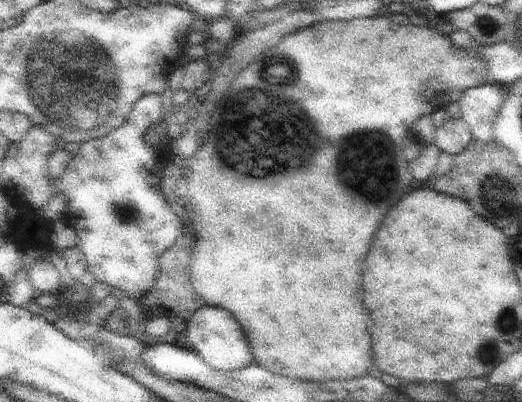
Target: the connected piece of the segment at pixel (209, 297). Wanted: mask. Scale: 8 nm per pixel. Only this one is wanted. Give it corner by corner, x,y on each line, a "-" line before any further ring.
388,16
384,17
364,17
352,19
351,21
343,21
338,19
337,21
320,21
314,23
312,26
300,29
295,33
286,35
276,46
273,46
270,50
264,52
251,62
237,77
236,80
228,87
226,94
216,103
214,110
211,112
210,120
210,136
208,140
200,144
196,152
193,154
192,160
187,164
185,170
185,182
183,187
183,193
187,196
187,202
190,202
193,206
194,212
194,234
196,234
196,248
194,248
194,256
191,258
190,276
191,283
194,290
200,295
200,298
204,300
206,306
224,306
226,310
230,310
236,320
242,324
246,336
248,336
248,342
250,342
250,348
258,360
260,366
264,366
266,370
274,372
274,374
282,374
282,376
290,376
290,378
298,378
298,380
314,380
314,382
324,382
324,380
350,380
350,378
358,378
362,376
370,366
372,366
372,342
370,342
370,334
368,334
368,326
366,326
366,316
364,316
364,258
368,256
368,250
374,242
374,236
376,236
376,230
380,230
384,218
386,218
386,212
400,200
404,198
404,194
408,194
408,190
412,190
412,174
410,174
410,163
406,158
404,143
410,134
410,127
414,126
415,122
418,122
425,114
436,112
439,110
438,98
440,94
444,94
443,106
448,106
452,102
458,101
463,92
472,87
479,87
485,85
488,82
492,82
491,74
488,70
484,57
481,57
480,53
477,53
472,46
470,49
463,49
457,47
454,42
451,41
450,35
447,35
440,28
431,27
424,28
422,26
414,26
408,23
404,26
396,22
392,22
392,19

